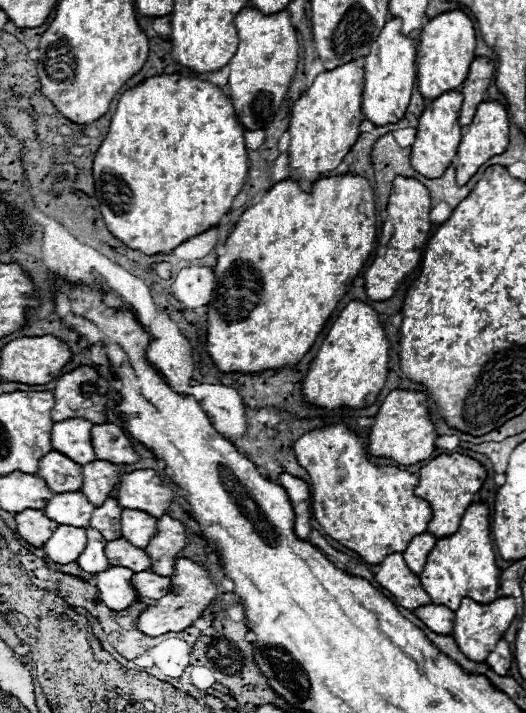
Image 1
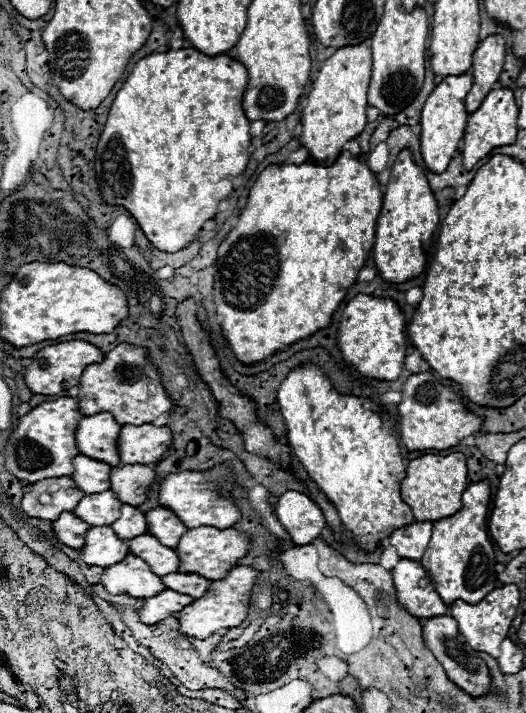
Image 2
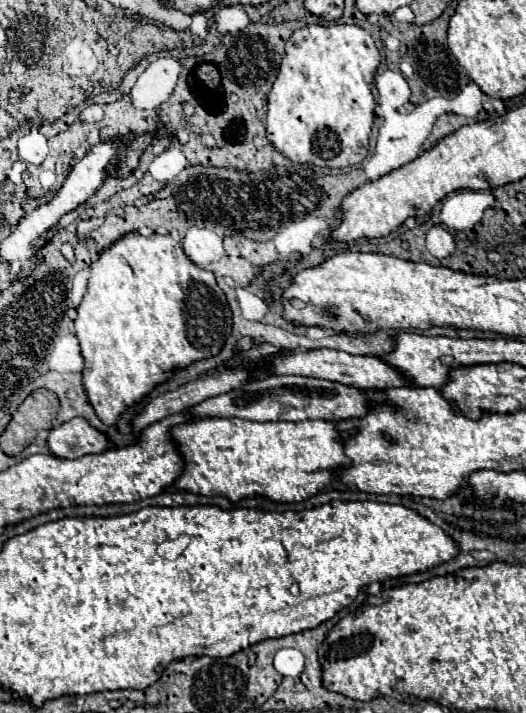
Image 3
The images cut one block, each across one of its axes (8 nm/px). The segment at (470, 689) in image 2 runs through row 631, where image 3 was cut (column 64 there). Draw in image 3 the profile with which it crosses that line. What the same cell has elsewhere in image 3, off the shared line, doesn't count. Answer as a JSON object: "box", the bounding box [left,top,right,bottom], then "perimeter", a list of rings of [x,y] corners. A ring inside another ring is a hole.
{"box":[48,418,114,460],"perimeter":[[[74,418],[50,430],[48,436],[50,452],[58,458],[74,460],[86,454],[102,454],[114,446],[114,442],[94,428],[86,418]]]}

